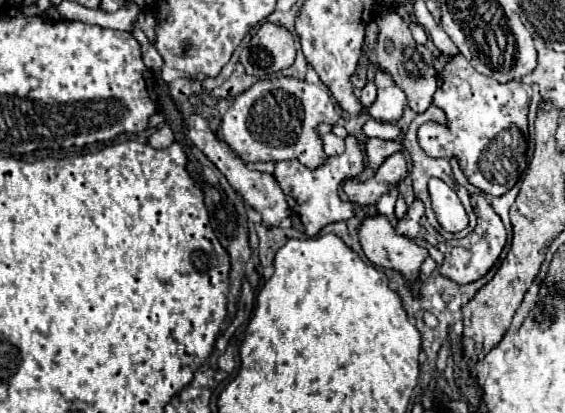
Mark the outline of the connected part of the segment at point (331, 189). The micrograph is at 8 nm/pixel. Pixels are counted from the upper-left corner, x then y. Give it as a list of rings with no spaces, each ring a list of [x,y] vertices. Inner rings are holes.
[[[354,135],[346,137],[346,151],[338,157],[330,157],[322,167],[318,169],[306,169],[300,161],[278,161],[274,167],[274,179],[282,187],[286,201],[290,209],[300,217],[304,225],[304,233],[308,237],[318,235],[318,231],[330,223],[346,221],[354,217],[352,203],[344,203],[338,197],[338,189],[344,181],[358,177],[364,171],[364,159],[362,159],[362,147]]]

